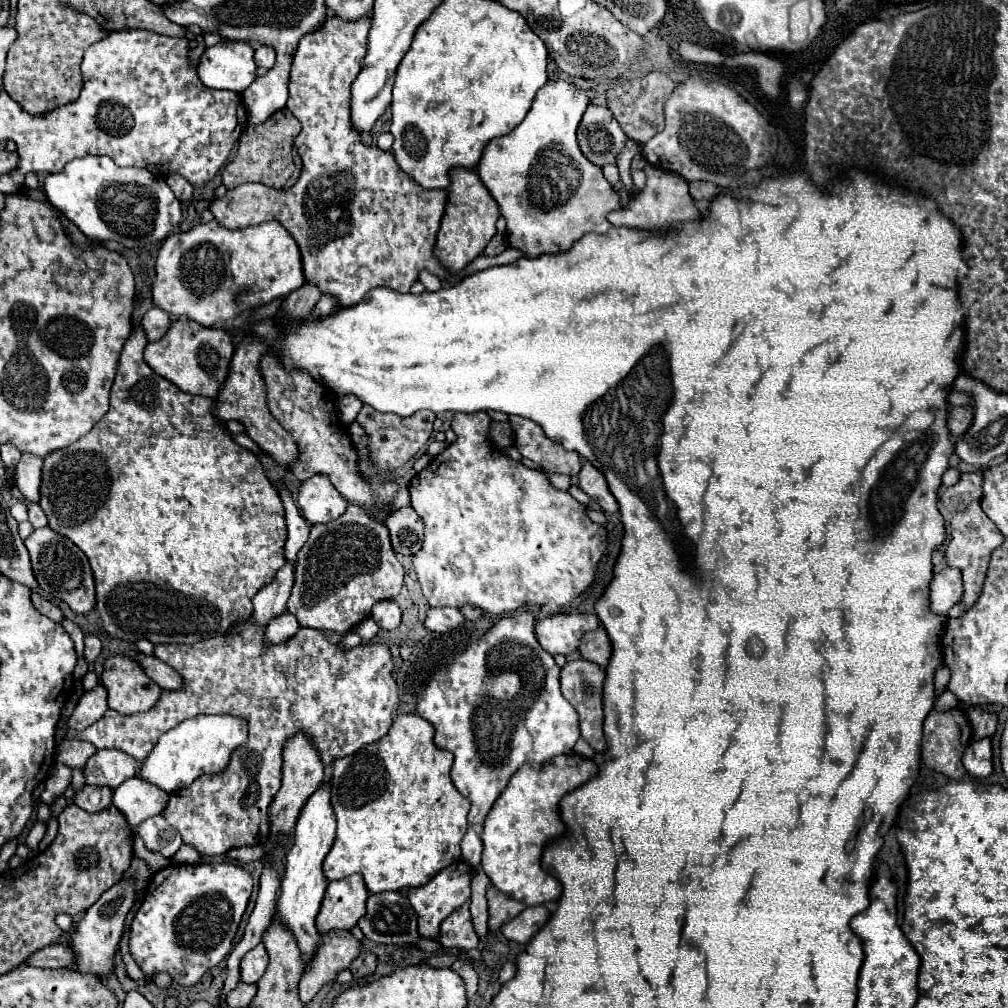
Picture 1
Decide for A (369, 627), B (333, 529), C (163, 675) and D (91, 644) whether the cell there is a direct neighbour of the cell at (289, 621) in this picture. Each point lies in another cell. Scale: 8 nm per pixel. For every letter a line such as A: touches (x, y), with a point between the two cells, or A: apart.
A: apart
B: touches (295, 617)
C: apart
D: apart

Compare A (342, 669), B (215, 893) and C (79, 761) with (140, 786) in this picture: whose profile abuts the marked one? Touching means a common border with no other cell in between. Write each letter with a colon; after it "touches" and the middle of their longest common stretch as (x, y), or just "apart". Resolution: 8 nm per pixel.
A: touches (166, 804)
B: apart
C: apart

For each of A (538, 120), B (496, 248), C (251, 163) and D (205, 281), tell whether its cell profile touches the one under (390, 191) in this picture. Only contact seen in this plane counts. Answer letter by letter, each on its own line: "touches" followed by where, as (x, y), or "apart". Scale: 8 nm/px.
A: touches (517, 249)
B: touches (495, 255)
C: touches (257, 182)
D: touches (285, 230)

